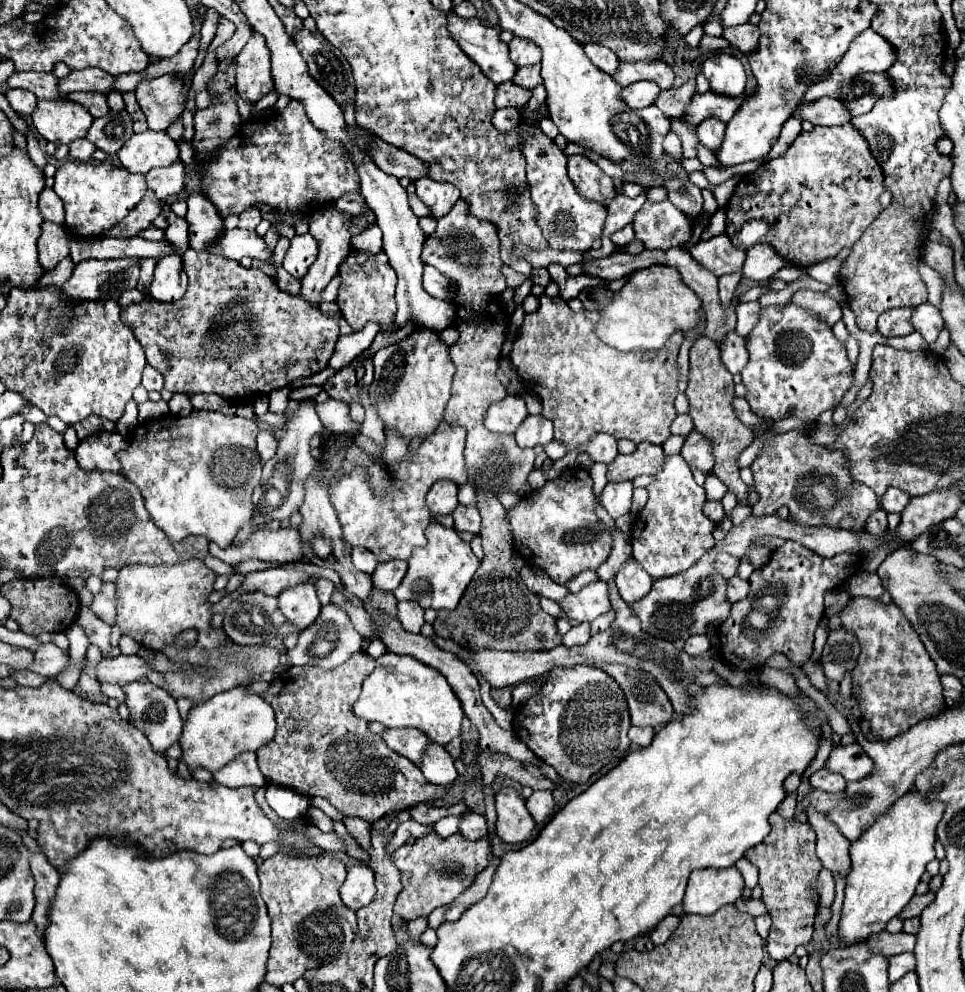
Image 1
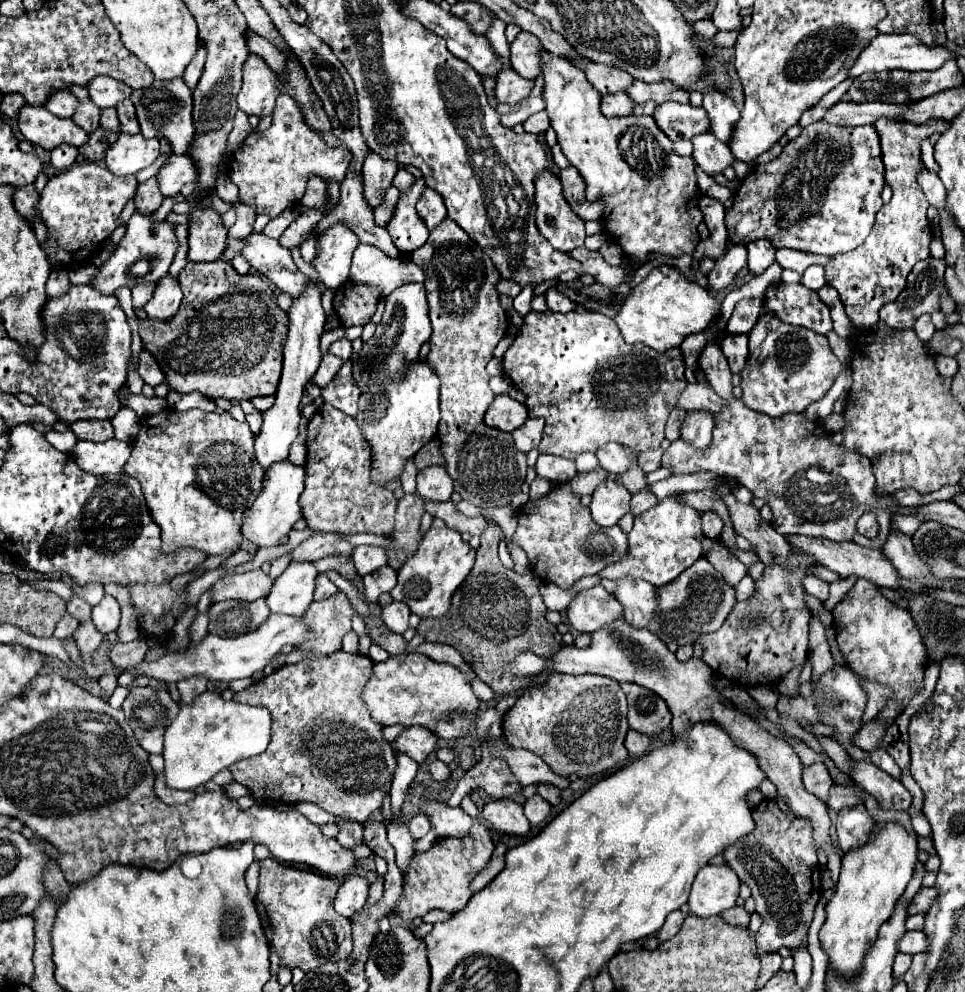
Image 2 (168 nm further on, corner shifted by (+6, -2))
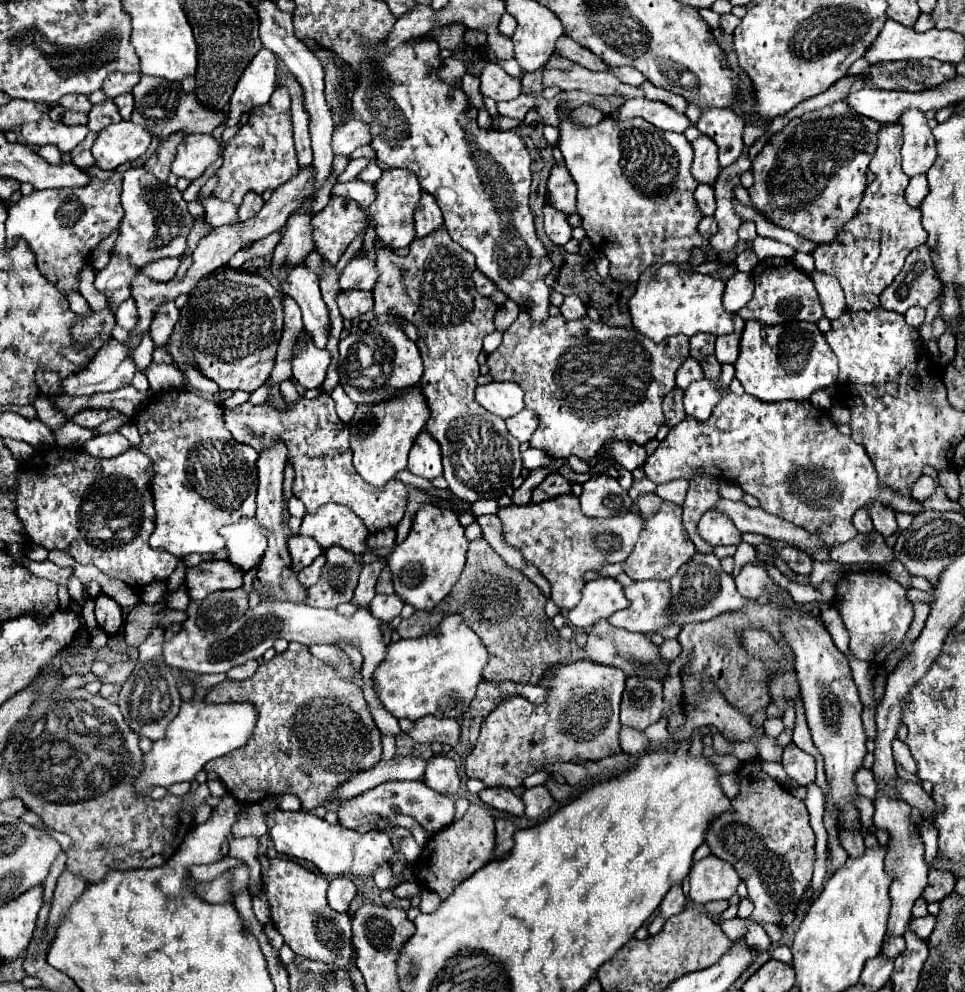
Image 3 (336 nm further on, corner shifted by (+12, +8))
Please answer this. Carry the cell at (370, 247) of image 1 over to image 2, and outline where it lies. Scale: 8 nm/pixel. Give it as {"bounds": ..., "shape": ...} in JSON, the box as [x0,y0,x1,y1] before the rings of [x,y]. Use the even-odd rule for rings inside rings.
{"bounds":[349,244,423,296],"shape":[[[359,244],[353,252],[353,264],[349,280],[357,284],[379,286],[383,296],[387,296],[393,288],[405,282],[423,282],[423,270],[413,262],[391,260],[379,248],[369,244]]]}

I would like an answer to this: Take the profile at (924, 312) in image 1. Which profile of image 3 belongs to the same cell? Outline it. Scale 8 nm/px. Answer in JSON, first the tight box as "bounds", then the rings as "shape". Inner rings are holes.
{"bounds":[905,306,925,328],"shape":[[[915,306],[915,308],[909,308],[909,310],[905,312],[905,322],[907,322],[909,326],[913,326],[913,328],[919,328],[919,326],[923,324],[923,318],[925,318],[925,308]]]}

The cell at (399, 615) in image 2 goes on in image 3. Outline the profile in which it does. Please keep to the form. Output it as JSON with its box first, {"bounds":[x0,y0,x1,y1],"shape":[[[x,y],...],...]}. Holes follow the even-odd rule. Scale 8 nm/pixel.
{"bounds":[369,594,403,622],"shape":[[[391,594],[391,596],[375,596],[373,602],[369,604],[369,610],[373,612],[373,616],[377,616],[379,620],[383,622],[391,622],[395,616],[399,616],[403,608],[403,602],[397,594]]]}

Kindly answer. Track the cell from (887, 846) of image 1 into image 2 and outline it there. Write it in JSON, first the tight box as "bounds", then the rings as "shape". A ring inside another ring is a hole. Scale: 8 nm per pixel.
{"bounds":[819,822,919,976],"shape":[[[887,822],[877,830],[873,840],[843,854],[841,874],[833,898],[827,902],[827,918],[819,930],[821,948],[829,956],[831,968],[849,976],[859,968],[867,948],[875,942],[877,930],[895,910],[897,900],[905,892],[915,864],[919,862],[917,836],[899,822]]]}

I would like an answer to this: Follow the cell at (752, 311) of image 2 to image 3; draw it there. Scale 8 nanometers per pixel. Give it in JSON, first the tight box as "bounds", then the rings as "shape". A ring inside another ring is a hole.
{"bounds":[723,272,753,314],"shape":[[[735,272],[729,280],[727,280],[727,288],[725,288],[725,296],[723,296],[723,306],[727,310],[731,310],[731,314],[737,314],[739,308],[743,308],[751,296],[753,296],[753,276],[747,272]]]}

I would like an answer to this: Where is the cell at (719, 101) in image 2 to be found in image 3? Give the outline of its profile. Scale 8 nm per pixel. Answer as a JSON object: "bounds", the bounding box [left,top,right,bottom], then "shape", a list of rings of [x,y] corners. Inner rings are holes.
{"bounds":[697,108,745,166],"shape":[[[709,108],[697,122],[697,128],[717,144],[721,166],[729,166],[741,156],[743,126],[745,122],[731,108]]]}

